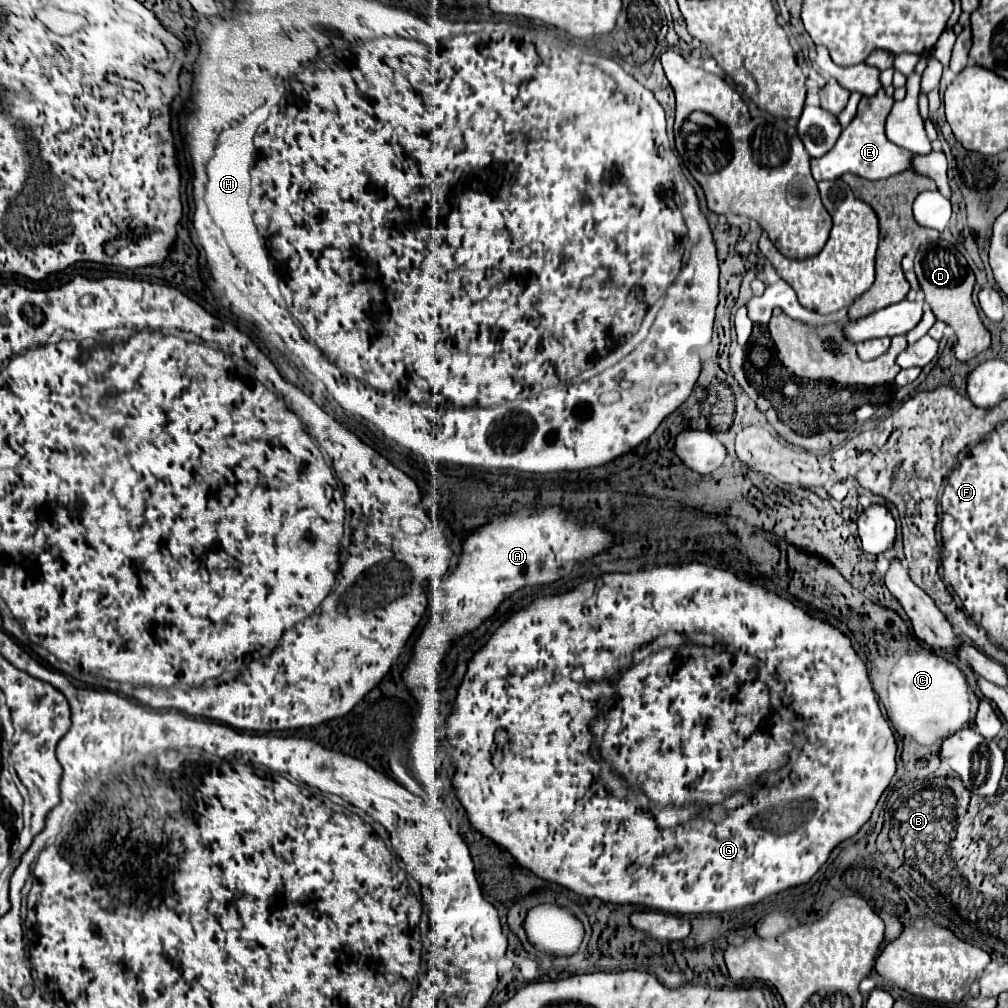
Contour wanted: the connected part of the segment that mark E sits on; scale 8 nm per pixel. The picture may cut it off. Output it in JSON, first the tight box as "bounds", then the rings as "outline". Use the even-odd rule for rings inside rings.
{"bounds":[812,89,950,197],"outline":[[[880,89],[874,97],[862,97],[858,103],[858,113],[856,117],[850,121],[850,125],[842,131],[840,139],[836,141],[836,145],[822,157],[812,159],[812,175],[816,181],[828,181],[828,179],[838,179],[844,173],[854,173],[858,177],[876,181],[876,179],[886,179],[890,175],[896,175],[904,169],[914,167],[918,173],[928,175],[930,179],[936,181],[938,189],[942,195],[950,197],[950,187],[948,187],[948,179],[946,179],[946,157],[944,153],[936,153],[932,151],[930,155],[914,155],[914,153],[906,153],[906,149],[900,149],[898,145],[894,145],[892,141],[888,141],[886,133],[884,133],[884,121],[892,109],[894,99],[890,99],[884,89]]]}

